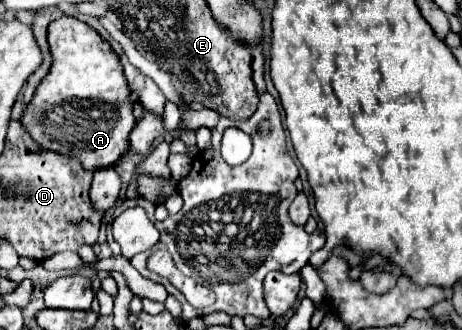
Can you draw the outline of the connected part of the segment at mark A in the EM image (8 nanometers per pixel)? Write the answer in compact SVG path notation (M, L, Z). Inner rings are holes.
M57 16L49 24L47 40L53 56L51 72L27 104L23 126L39 146L79 158L91 172L113 166L129 150L127 136L135 126L131 90L119 56L91 26L71 16Z

